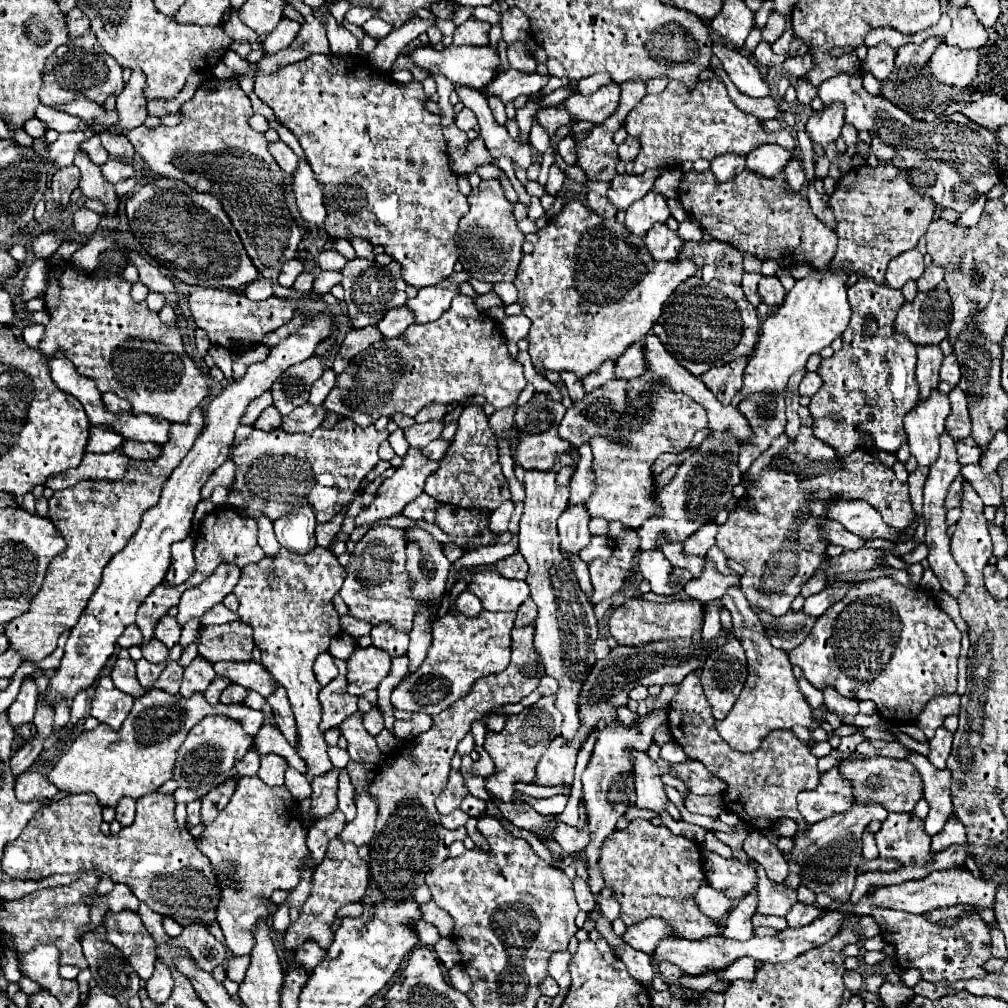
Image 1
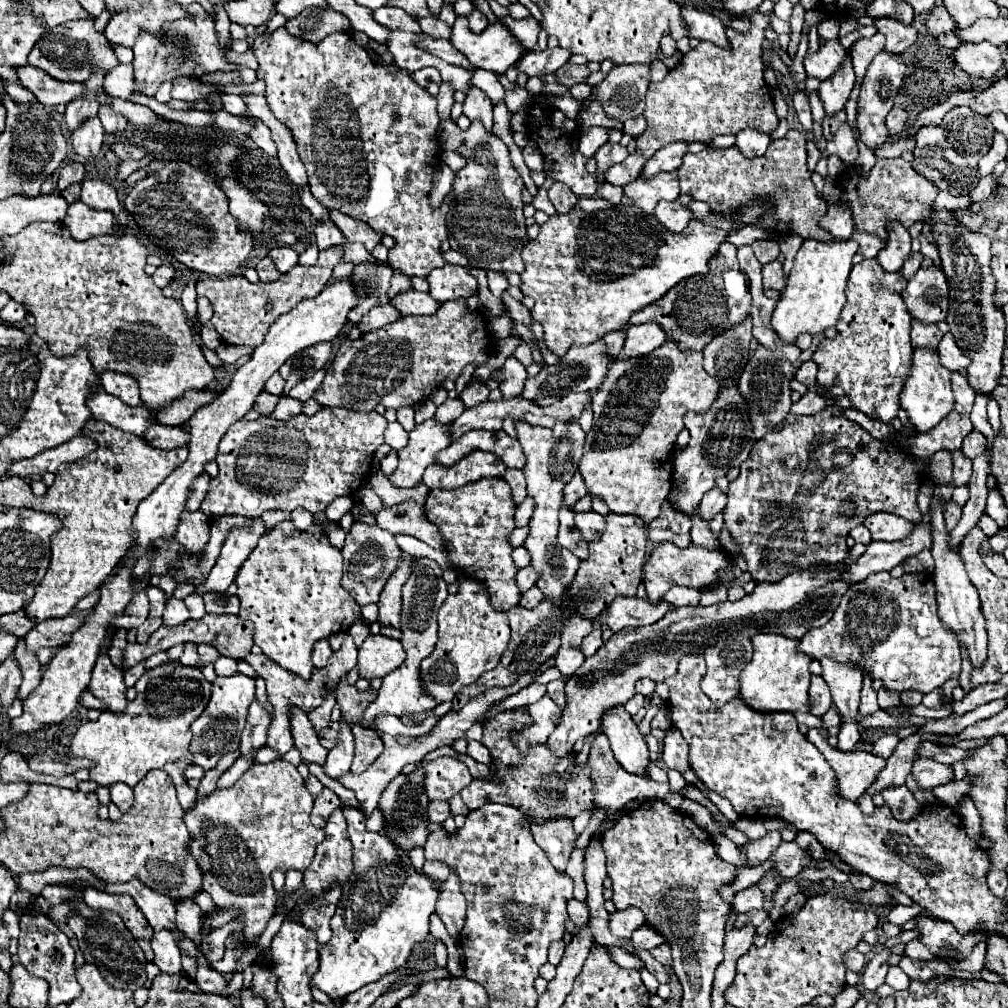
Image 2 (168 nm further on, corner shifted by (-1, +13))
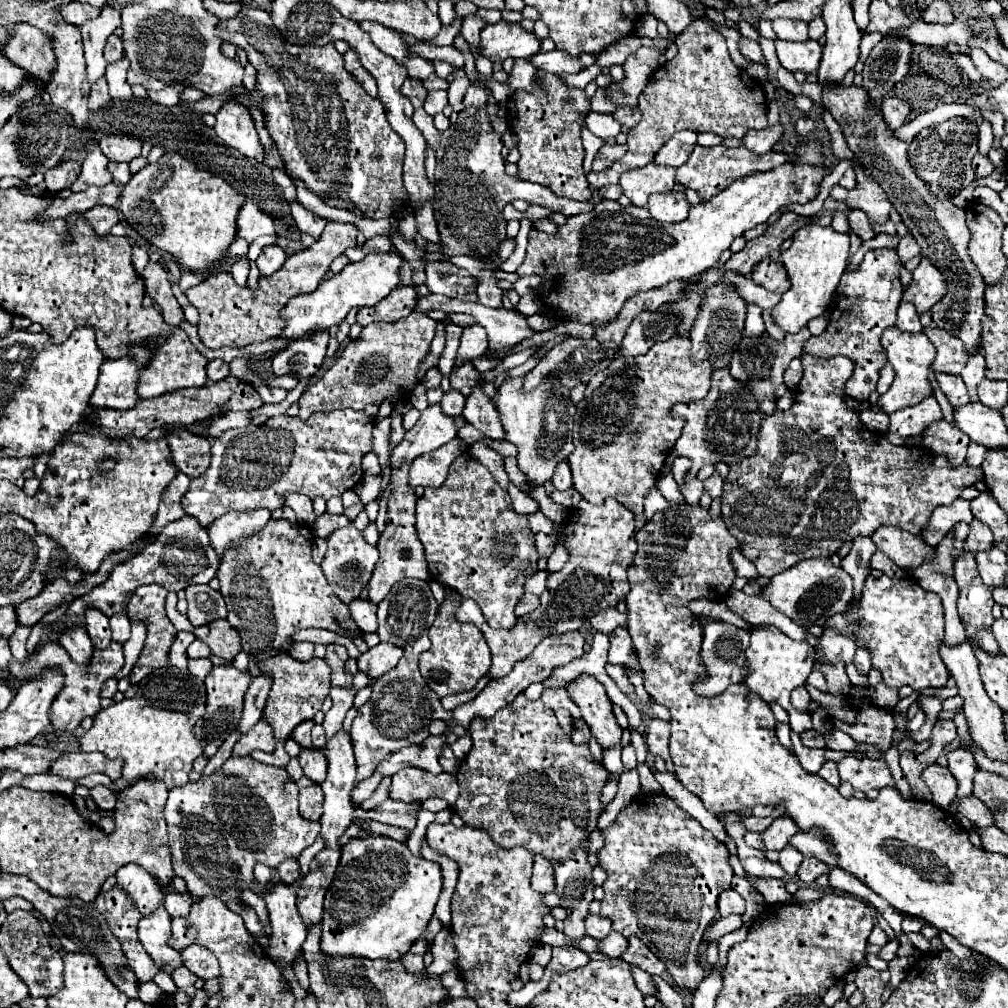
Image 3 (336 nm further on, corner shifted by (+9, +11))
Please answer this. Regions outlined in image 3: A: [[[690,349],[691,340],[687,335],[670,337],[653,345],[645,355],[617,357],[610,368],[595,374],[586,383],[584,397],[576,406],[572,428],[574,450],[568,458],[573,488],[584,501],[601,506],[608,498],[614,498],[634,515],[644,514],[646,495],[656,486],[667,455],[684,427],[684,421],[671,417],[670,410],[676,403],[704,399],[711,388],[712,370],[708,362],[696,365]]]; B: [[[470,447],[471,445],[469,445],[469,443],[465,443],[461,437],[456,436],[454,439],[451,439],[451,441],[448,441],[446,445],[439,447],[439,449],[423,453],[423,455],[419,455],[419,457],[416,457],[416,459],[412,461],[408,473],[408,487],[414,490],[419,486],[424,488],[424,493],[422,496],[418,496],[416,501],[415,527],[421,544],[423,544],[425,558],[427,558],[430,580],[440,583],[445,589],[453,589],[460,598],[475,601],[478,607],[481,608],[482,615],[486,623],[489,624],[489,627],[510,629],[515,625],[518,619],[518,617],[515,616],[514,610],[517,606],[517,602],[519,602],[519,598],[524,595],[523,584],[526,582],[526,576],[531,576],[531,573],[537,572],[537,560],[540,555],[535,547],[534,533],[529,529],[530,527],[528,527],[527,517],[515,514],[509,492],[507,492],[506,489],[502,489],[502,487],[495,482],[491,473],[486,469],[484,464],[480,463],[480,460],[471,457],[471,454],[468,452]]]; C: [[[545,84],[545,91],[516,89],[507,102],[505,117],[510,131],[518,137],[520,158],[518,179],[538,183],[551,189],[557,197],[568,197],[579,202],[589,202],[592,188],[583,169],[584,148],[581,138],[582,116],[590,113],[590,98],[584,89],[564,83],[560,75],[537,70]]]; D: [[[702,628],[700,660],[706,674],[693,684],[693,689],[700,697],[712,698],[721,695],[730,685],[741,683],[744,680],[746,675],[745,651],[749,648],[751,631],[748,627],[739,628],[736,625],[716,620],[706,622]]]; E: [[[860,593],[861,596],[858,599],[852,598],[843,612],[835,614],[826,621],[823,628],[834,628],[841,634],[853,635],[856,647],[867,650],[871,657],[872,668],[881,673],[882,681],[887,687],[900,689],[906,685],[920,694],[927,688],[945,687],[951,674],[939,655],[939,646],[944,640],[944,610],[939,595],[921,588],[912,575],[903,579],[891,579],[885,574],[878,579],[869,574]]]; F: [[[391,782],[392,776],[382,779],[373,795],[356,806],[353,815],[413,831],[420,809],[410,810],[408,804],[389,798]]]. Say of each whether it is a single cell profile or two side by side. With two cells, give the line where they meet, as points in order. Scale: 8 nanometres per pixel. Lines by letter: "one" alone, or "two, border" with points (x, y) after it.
A: one
B: two, border (468, 452), (464, 452), (452, 461), (442, 484), (439, 486), (426, 486), (424, 488)
C: one
D: one
E: one
F: two, border (388, 798), (375, 808), (367, 811), (357, 806)

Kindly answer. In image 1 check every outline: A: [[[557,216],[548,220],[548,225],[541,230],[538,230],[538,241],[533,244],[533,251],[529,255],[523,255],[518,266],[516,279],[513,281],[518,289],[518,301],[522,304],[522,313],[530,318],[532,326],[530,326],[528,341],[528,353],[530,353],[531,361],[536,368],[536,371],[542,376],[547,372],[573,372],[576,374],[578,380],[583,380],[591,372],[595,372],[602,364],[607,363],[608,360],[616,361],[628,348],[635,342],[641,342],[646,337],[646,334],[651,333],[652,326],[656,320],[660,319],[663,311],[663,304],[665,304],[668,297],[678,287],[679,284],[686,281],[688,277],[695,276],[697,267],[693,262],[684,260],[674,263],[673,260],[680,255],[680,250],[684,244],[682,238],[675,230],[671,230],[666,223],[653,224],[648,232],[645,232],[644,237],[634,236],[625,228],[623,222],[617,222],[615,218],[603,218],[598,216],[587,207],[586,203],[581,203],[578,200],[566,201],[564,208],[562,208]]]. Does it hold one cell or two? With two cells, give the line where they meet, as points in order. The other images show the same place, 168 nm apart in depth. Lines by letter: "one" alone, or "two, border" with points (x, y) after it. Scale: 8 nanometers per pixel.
A: two, border (643, 237), (644, 247), (653, 259), (657, 262), (672, 261)

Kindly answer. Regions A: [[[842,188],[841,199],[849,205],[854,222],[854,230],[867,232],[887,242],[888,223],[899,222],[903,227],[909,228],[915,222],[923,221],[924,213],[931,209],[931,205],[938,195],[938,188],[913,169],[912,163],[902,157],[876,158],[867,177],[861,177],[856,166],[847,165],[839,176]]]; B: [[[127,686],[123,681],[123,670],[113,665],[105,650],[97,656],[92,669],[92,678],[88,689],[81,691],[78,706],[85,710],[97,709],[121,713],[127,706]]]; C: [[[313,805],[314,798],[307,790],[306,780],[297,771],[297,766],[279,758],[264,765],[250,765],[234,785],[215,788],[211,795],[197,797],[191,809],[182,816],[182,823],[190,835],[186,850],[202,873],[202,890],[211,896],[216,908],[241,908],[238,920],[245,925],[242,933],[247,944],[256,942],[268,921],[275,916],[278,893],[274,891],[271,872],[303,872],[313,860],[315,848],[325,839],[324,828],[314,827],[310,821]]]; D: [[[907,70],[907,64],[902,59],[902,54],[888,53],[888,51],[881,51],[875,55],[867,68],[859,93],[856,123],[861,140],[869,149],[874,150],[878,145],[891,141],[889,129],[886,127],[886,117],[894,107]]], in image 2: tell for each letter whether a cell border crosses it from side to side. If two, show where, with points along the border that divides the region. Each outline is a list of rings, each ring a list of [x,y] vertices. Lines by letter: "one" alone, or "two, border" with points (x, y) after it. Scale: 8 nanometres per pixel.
A: one
B: two, border (88, 689), (104, 703), (107, 709)
C: one
D: one

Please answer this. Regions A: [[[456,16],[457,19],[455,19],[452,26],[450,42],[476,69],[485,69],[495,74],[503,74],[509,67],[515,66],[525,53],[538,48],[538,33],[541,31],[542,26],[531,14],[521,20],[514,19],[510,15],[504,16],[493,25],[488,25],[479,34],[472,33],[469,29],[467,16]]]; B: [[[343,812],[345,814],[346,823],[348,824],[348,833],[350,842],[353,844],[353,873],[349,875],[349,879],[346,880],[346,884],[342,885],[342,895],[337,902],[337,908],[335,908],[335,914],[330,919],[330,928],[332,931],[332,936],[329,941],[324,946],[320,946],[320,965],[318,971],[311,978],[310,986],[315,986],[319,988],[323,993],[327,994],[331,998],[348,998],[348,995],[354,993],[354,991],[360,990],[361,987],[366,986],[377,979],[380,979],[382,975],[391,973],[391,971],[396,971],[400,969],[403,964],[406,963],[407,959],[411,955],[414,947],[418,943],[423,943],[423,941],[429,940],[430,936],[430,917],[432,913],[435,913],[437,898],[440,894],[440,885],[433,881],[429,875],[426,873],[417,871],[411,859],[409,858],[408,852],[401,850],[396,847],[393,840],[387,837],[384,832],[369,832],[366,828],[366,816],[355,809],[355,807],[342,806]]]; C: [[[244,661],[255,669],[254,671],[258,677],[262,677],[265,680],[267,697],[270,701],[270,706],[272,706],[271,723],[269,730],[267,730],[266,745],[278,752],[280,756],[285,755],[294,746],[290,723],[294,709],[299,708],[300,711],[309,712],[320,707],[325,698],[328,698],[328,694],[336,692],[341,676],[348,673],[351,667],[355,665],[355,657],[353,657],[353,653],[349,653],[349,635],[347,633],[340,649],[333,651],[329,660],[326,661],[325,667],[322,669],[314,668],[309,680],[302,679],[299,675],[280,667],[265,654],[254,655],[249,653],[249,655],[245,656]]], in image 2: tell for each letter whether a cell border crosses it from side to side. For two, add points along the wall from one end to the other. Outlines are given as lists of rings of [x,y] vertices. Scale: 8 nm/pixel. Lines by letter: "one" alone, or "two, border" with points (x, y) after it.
A: two, border (499, 22), (513, 35), (528, 50)
B: one
C: one

